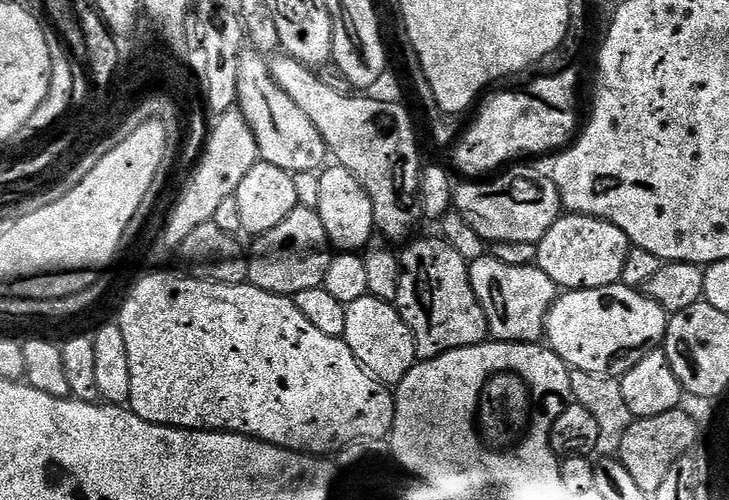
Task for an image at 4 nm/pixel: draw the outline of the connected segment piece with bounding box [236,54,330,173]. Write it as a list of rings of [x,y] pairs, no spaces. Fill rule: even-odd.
[[[244,54],[240,57],[236,104],[243,113],[245,122],[252,127],[252,133],[260,147],[260,160],[290,173],[317,171],[325,163],[323,160],[327,161],[330,156],[322,134],[318,134],[314,122],[306,118],[306,113],[294,106],[290,94],[286,94],[274,82],[265,57],[260,54],[251,55]]]

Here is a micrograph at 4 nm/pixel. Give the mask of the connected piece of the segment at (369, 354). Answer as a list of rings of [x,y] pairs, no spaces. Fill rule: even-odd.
[[[366,295],[346,306],[346,330],[343,340],[348,343],[354,358],[375,380],[395,386],[400,383],[408,369],[417,363],[416,343],[410,326],[396,309],[395,303],[380,300],[377,296]]]

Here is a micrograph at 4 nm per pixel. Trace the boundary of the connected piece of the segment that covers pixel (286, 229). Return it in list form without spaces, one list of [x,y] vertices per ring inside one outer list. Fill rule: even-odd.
[[[296,207],[285,220],[274,226],[274,230],[262,233],[251,243],[247,283],[279,296],[290,297],[298,290],[323,285],[333,253],[330,251],[326,230],[322,226],[322,218],[315,208]]]

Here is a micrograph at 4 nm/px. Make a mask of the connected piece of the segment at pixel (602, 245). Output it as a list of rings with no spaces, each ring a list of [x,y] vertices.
[[[563,214],[536,244],[536,267],[543,270],[557,289],[601,288],[620,283],[630,242],[618,226],[596,216]]]

